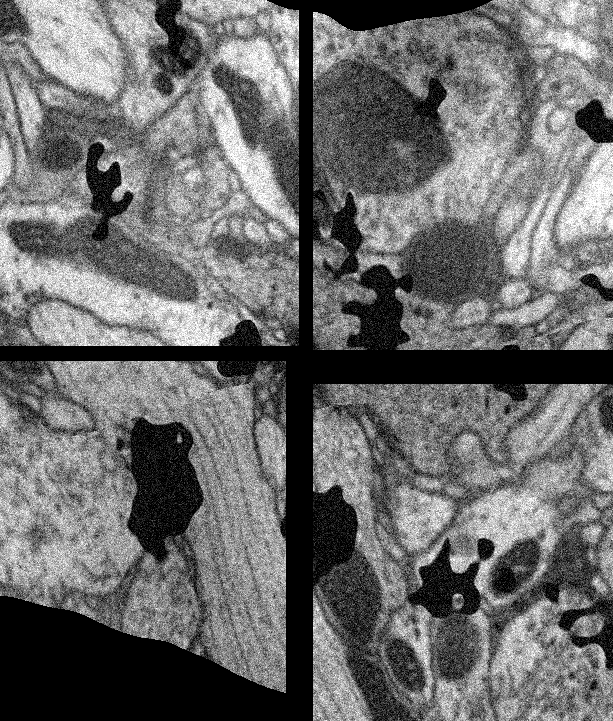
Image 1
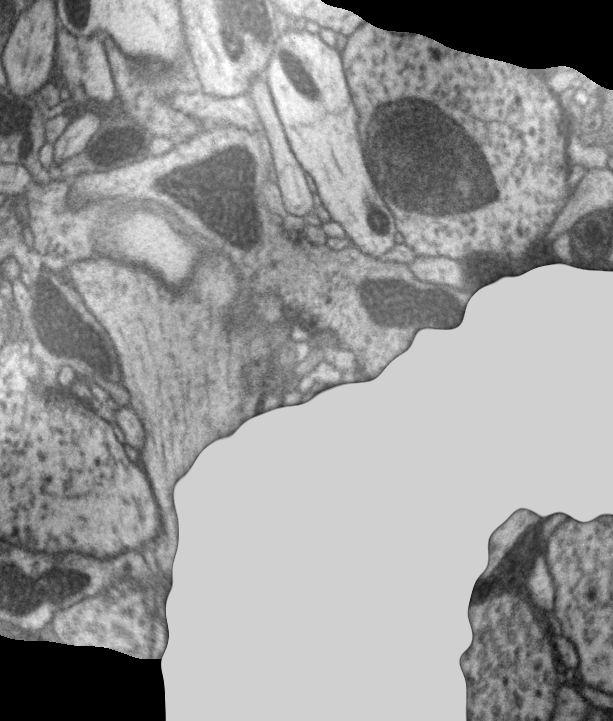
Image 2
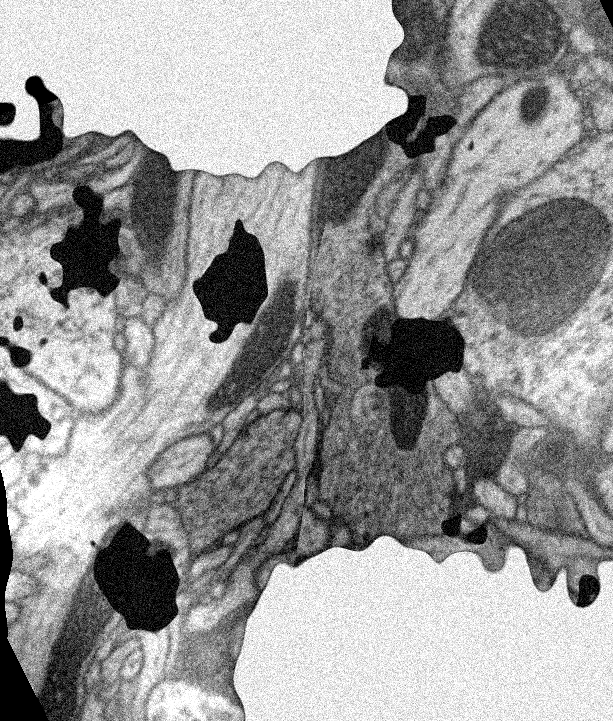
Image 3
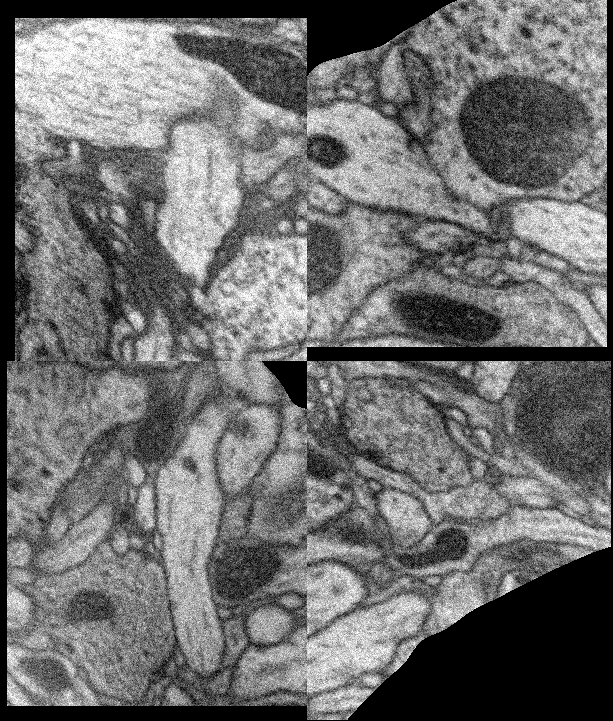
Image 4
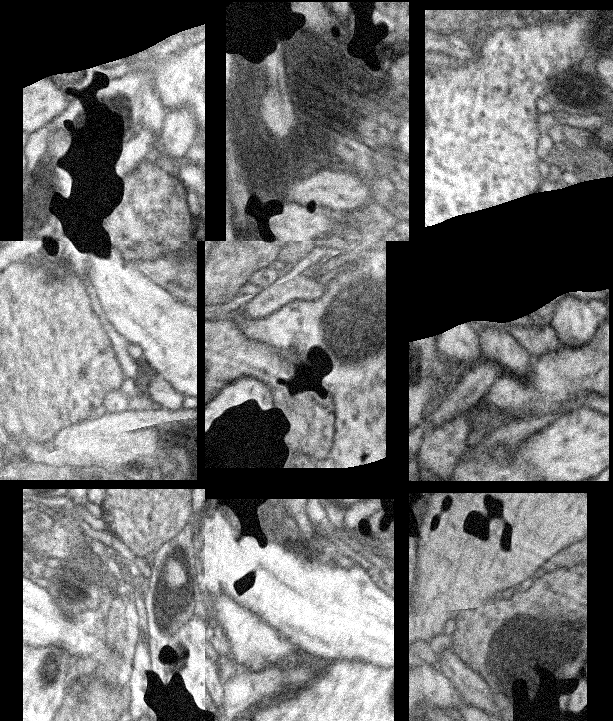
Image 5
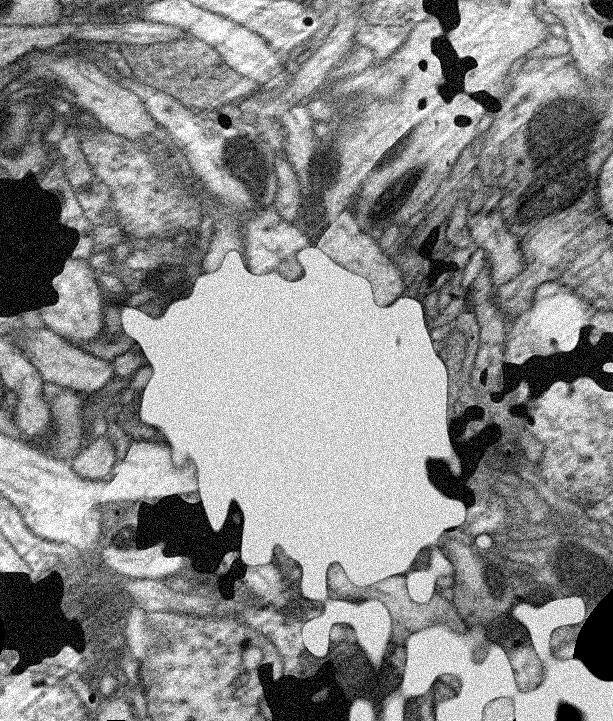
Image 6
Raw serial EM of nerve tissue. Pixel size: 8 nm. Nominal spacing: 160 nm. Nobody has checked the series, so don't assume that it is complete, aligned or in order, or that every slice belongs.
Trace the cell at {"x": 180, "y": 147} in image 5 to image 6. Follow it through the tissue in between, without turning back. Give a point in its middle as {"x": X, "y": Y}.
{"x": 99, "y": 456}

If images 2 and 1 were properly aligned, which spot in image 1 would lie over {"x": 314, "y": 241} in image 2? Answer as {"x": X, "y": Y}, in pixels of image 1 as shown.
{"x": 236, "y": 235}

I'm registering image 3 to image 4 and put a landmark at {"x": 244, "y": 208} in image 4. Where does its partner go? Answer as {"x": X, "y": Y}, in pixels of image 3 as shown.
{"x": 131, "y": 293}

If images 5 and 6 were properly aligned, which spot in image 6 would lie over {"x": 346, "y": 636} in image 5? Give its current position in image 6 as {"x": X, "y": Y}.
{"x": 274, "y": 235}

